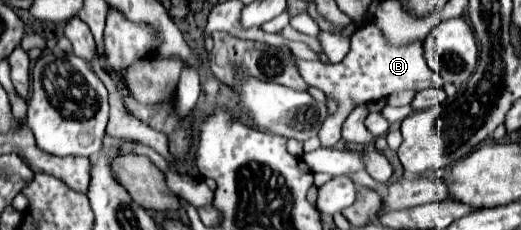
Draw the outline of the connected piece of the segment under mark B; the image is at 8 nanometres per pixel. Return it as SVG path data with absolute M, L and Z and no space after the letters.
M366 19L350 37L350 51L338 65L324 65L320 61L304 61L296 59L298 71L302 79L324 93L334 93L338 101L342 101L342 109L328 117L320 129L322 147L334 147L340 141L340 127L350 115L354 103L370 103L378 99L386 99L392 93L400 91L422 91L428 87L442 87L442 77L434 73L424 59L424 49L420 41L412 41L408 45L392 45L384 37L382 29Z

